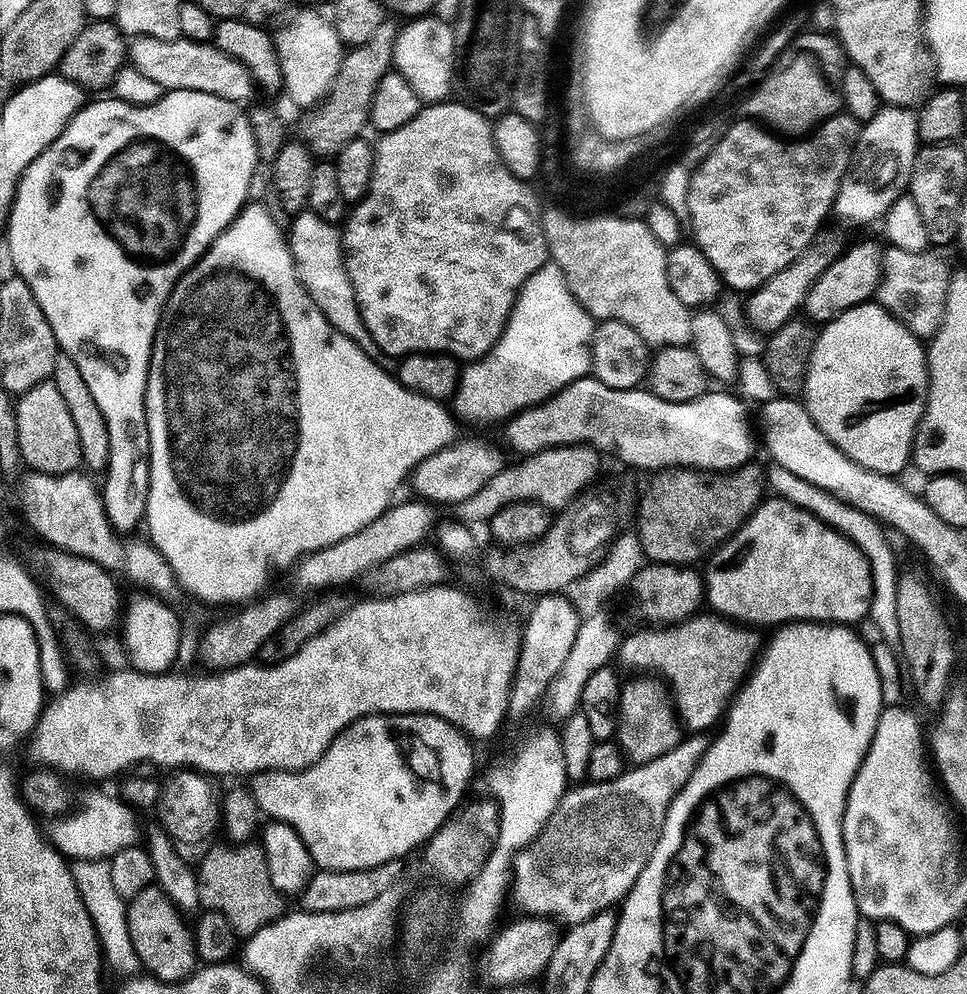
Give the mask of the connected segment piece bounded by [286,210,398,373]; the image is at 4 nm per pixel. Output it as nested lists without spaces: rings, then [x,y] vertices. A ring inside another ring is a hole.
[[[307,210],[295,213],[293,220],[296,221],[293,222],[292,229],[287,229],[286,239],[288,249],[292,251],[292,260],[296,264],[296,276],[300,279],[306,294],[310,294],[314,306],[322,310],[326,322],[330,322],[334,330],[346,334],[346,338],[350,338],[370,359],[375,360],[377,366],[386,369],[387,372],[395,373],[398,368],[397,357],[384,353],[378,342],[374,342],[370,330],[366,330],[366,322],[362,322],[354,286],[344,265],[341,229]]]

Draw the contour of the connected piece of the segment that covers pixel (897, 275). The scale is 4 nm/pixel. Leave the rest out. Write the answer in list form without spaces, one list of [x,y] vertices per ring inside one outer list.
[[[891,246],[883,249],[880,258],[880,287],[876,289],[874,296],[880,307],[885,308],[895,320],[900,320],[914,335],[921,338],[931,338],[936,335],[942,322],[942,314],[946,310],[946,298],[948,297],[948,277],[950,267],[940,256],[935,256],[935,251],[902,250]]]

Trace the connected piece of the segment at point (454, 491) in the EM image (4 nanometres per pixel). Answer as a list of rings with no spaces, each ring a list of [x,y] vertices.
[[[457,439],[447,448],[440,448],[430,454],[411,473],[410,484],[416,487],[417,497],[431,502],[433,505],[452,504],[459,506],[470,494],[478,494],[494,474],[498,474],[505,467],[506,459],[492,444],[484,440]]]

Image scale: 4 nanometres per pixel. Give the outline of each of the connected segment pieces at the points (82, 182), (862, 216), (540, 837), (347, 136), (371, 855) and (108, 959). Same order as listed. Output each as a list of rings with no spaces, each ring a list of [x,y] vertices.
[[[168,90],[152,104],[130,104],[127,100],[115,98],[96,100],[93,104],[92,101],[85,103],[73,116],[72,121],[64,127],[60,137],[42,154],[38,154],[38,158],[34,158],[31,166],[24,171],[24,177],[20,179],[20,184],[16,188],[16,197],[12,199],[12,213],[8,215],[6,225],[8,231],[6,255],[14,258],[16,275],[28,283],[30,290],[34,290],[34,298],[38,298],[38,306],[42,306],[42,314],[46,314],[54,330],[59,351],[74,358],[78,370],[82,370],[82,379],[86,386],[90,386],[90,394],[94,394],[94,402],[98,402],[98,410],[102,410],[102,418],[106,418],[106,430],[110,430],[110,458],[106,475],[103,477],[105,480],[104,484],[102,483],[102,495],[108,520],[121,534],[135,533],[132,531],[139,524],[141,527],[148,511],[150,438],[144,395],[148,389],[152,343],[156,340],[160,317],[164,315],[164,304],[181,276],[200,261],[205,250],[232,225],[241,208],[250,200],[248,191],[252,188],[252,175],[255,174],[256,168],[258,169],[258,161],[252,127],[248,124],[247,115],[242,108],[240,112],[240,108],[239,103],[194,90]]]
[[[884,106],[874,114],[874,118],[863,121],[860,137],[856,139],[856,149],[852,151],[852,162],[840,183],[834,205],[835,215],[840,215],[848,224],[868,224],[871,220],[883,218],[892,203],[905,195],[908,179],[918,151],[916,135],[916,112],[908,106]]]
[[[688,734],[678,746],[674,746],[674,750],[670,750],[670,754],[662,754],[662,758],[629,767],[618,778],[569,787],[544,829],[536,835],[536,841],[523,852],[516,853],[515,863],[519,867],[521,864],[524,868],[540,868],[540,892],[544,895],[537,900],[526,901],[523,911],[528,914],[547,914],[557,921],[565,920],[565,925],[571,926],[619,905],[650,858],[652,847],[660,837],[670,802],[699,766],[709,743],[707,735]]]
[[[386,18],[378,30],[371,35],[368,44],[349,47],[344,53],[344,60],[340,64],[340,69],[336,75],[336,80],[332,84],[332,89],[328,95],[320,101],[319,104],[307,109],[303,113],[304,116],[300,120],[299,139],[307,144],[311,150],[313,157],[316,158],[335,158],[350,141],[357,139],[361,135],[360,132],[365,127],[369,127],[370,106],[374,98],[374,90],[378,90],[378,82],[393,67],[392,51],[394,50],[394,42],[396,41],[397,25],[391,24],[391,19]]]
[[[364,716],[339,732],[315,764],[303,770],[273,770],[253,775],[250,787],[265,817],[289,824],[304,839],[317,869],[362,870],[407,857],[407,852],[427,845],[433,834],[461,807],[464,791],[476,768],[471,743],[465,733],[441,716]]]
[[[107,859],[75,860],[70,864],[72,877],[78,886],[78,894],[86,906],[100,940],[102,960],[120,975],[120,978],[131,978],[141,971],[138,954],[134,954],[134,942],[130,942],[130,926],[128,925],[128,905],[114,890],[111,878],[111,866]]]

